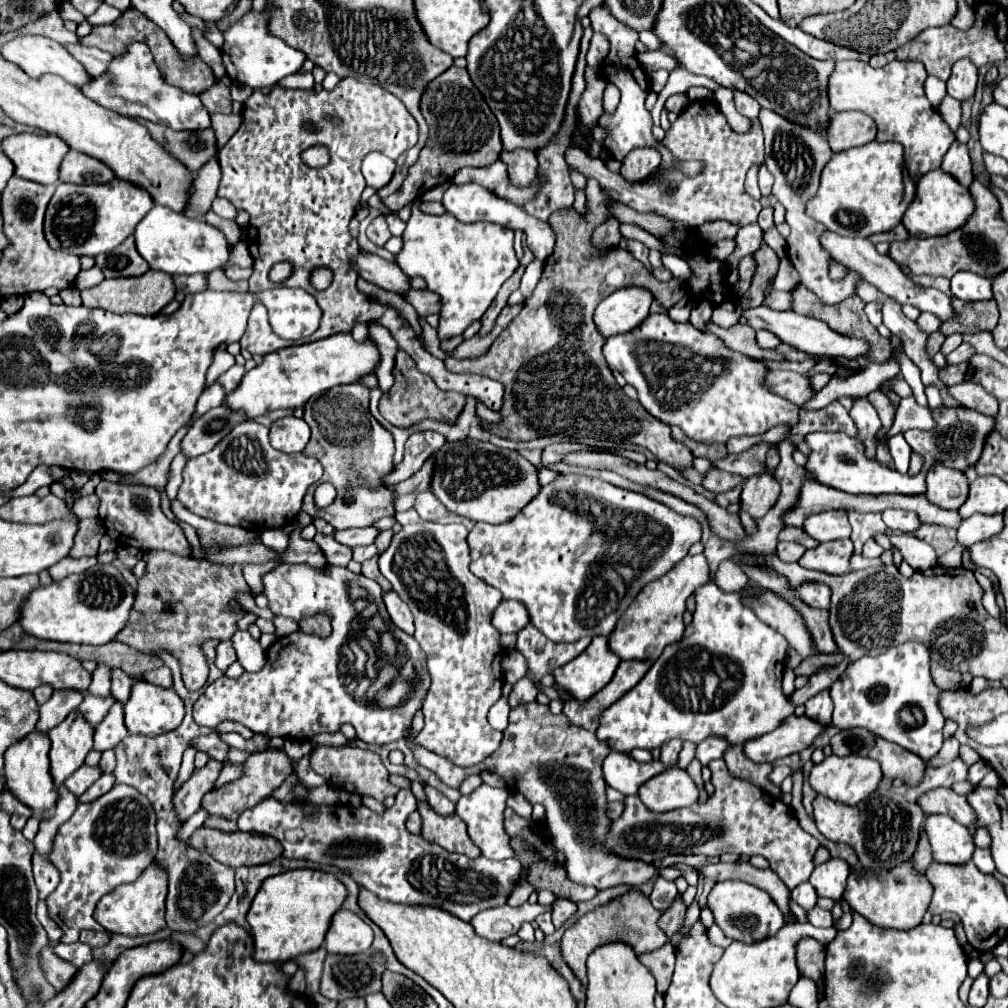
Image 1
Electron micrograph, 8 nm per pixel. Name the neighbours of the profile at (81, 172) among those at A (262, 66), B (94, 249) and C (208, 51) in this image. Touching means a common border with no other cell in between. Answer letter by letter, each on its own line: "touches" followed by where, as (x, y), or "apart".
A: apart
B: touches (85, 184)
C: apart

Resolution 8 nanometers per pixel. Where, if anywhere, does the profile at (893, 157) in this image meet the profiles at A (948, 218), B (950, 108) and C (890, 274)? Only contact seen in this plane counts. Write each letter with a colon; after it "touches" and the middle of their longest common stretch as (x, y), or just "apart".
A: touches (910, 203)
B: apart
C: touches (846, 235)

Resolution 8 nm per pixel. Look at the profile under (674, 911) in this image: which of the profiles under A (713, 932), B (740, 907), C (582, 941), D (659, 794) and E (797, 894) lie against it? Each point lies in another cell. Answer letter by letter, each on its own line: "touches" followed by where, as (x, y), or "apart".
A: apart
B: apart
C: touches (661, 928)
D: apart
E: apart

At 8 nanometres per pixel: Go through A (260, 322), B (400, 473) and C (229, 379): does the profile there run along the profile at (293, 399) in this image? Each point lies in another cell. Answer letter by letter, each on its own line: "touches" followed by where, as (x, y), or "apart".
A: touches (275, 350)
B: apart
C: touches (237, 386)

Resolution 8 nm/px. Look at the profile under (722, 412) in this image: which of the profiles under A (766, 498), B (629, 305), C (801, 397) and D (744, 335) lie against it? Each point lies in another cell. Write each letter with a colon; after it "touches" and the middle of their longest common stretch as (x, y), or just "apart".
A: apart
B: touches (630, 331)
C: touches (778, 394)
D: touches (731, 348)

